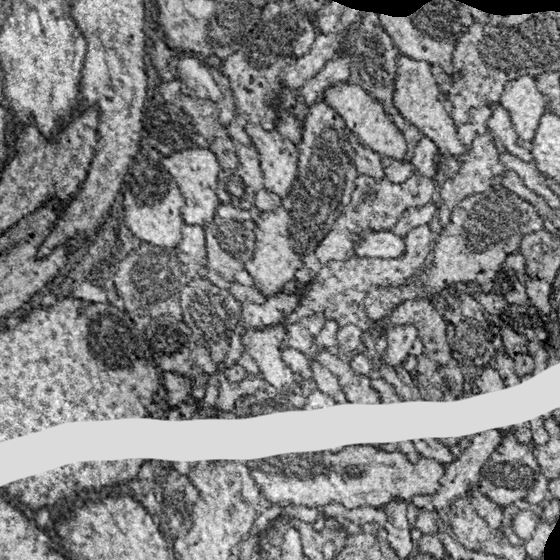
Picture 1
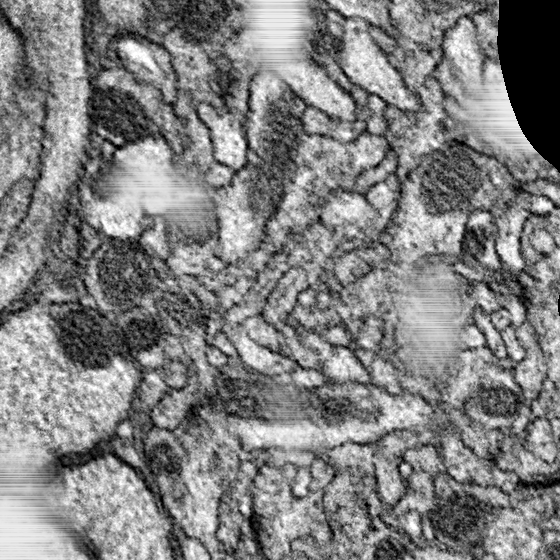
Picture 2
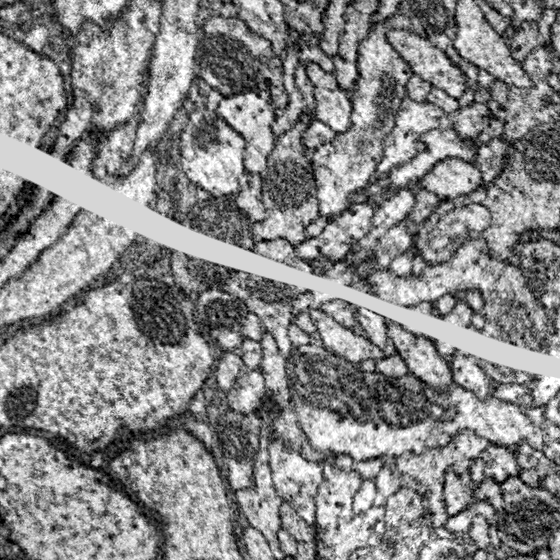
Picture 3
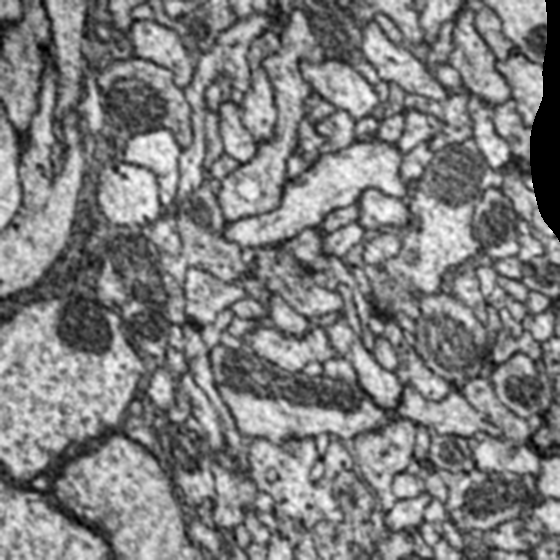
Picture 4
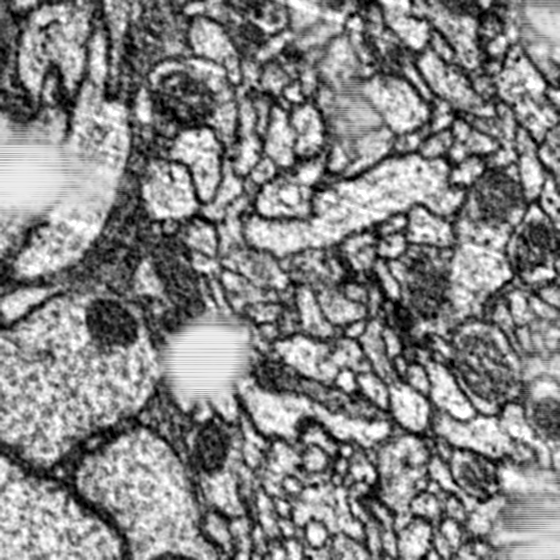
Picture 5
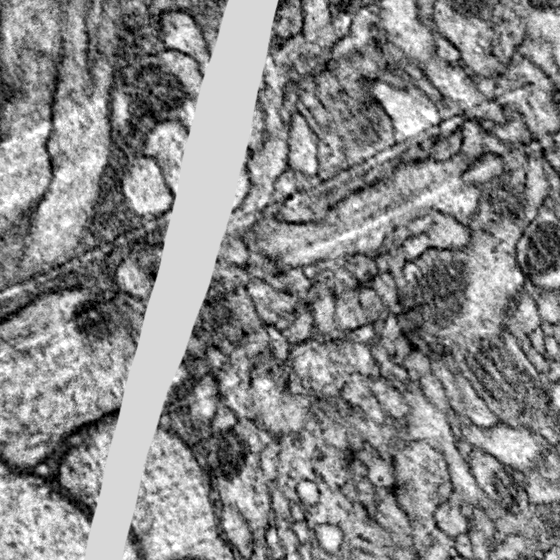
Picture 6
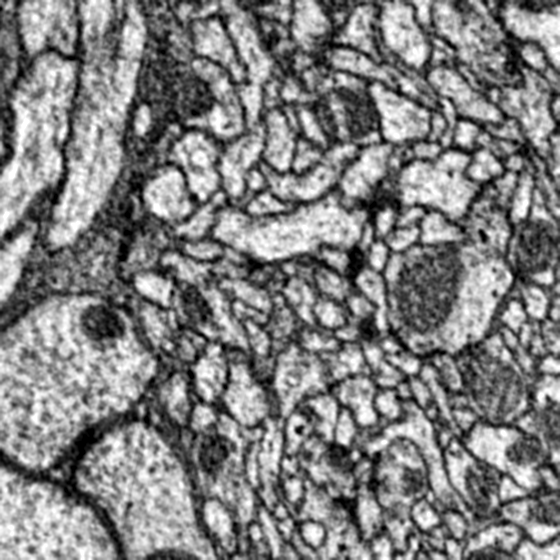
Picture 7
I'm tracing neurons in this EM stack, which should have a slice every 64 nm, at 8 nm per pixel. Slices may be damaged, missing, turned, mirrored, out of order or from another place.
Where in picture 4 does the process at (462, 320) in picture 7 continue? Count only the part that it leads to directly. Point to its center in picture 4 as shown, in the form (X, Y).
(452, 188)

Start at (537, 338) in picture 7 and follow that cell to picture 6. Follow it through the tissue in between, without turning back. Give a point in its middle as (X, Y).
(553, 349)

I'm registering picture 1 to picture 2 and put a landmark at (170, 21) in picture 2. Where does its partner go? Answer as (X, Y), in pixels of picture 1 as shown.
(233, 44)

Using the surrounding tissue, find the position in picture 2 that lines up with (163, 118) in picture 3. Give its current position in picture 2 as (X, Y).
(60, 171)

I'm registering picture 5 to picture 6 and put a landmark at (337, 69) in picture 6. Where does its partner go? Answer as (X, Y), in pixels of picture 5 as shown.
(328, 67)

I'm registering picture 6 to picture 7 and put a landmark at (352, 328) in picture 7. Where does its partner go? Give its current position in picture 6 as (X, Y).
(362, 331)

